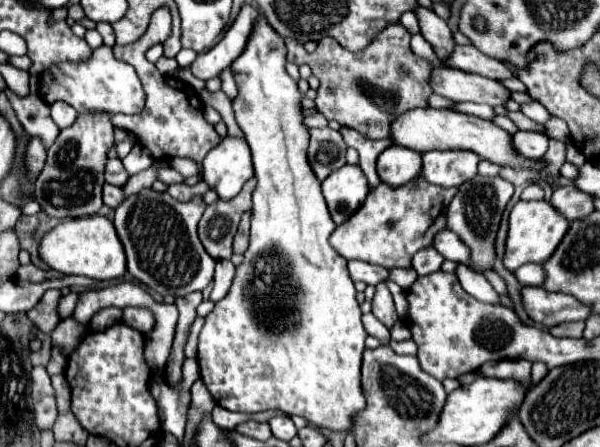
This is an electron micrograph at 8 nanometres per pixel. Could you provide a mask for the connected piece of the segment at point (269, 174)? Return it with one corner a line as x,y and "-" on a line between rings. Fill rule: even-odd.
260,17
256,29
250,35
248,47
232,63
232,73
240,91
232,101
232,107
236,121
252,149
254,175
258,179
252,195
254,209
250,247
244,253
244,261
236,267
236,277
228,295
214,305
214,311
204,321
198,337
196,359
200,365
200,379
208,387
214,401
228,411
258,413
280,409
288,415
300,415
310,425
320,429
350,431
354,417
366,407
366,399
360,387
360,363
368,333
360,321
362,313
356,301
356,289
354,281
350,279
346,259
340,257
328,243
336,225
324,203
320,181
310,169
306,157
308,129
302,123
302,93
298,91
296,81
286,73
284,65
284,39
266,23
264,17
-
290,307
294,315
284,315

